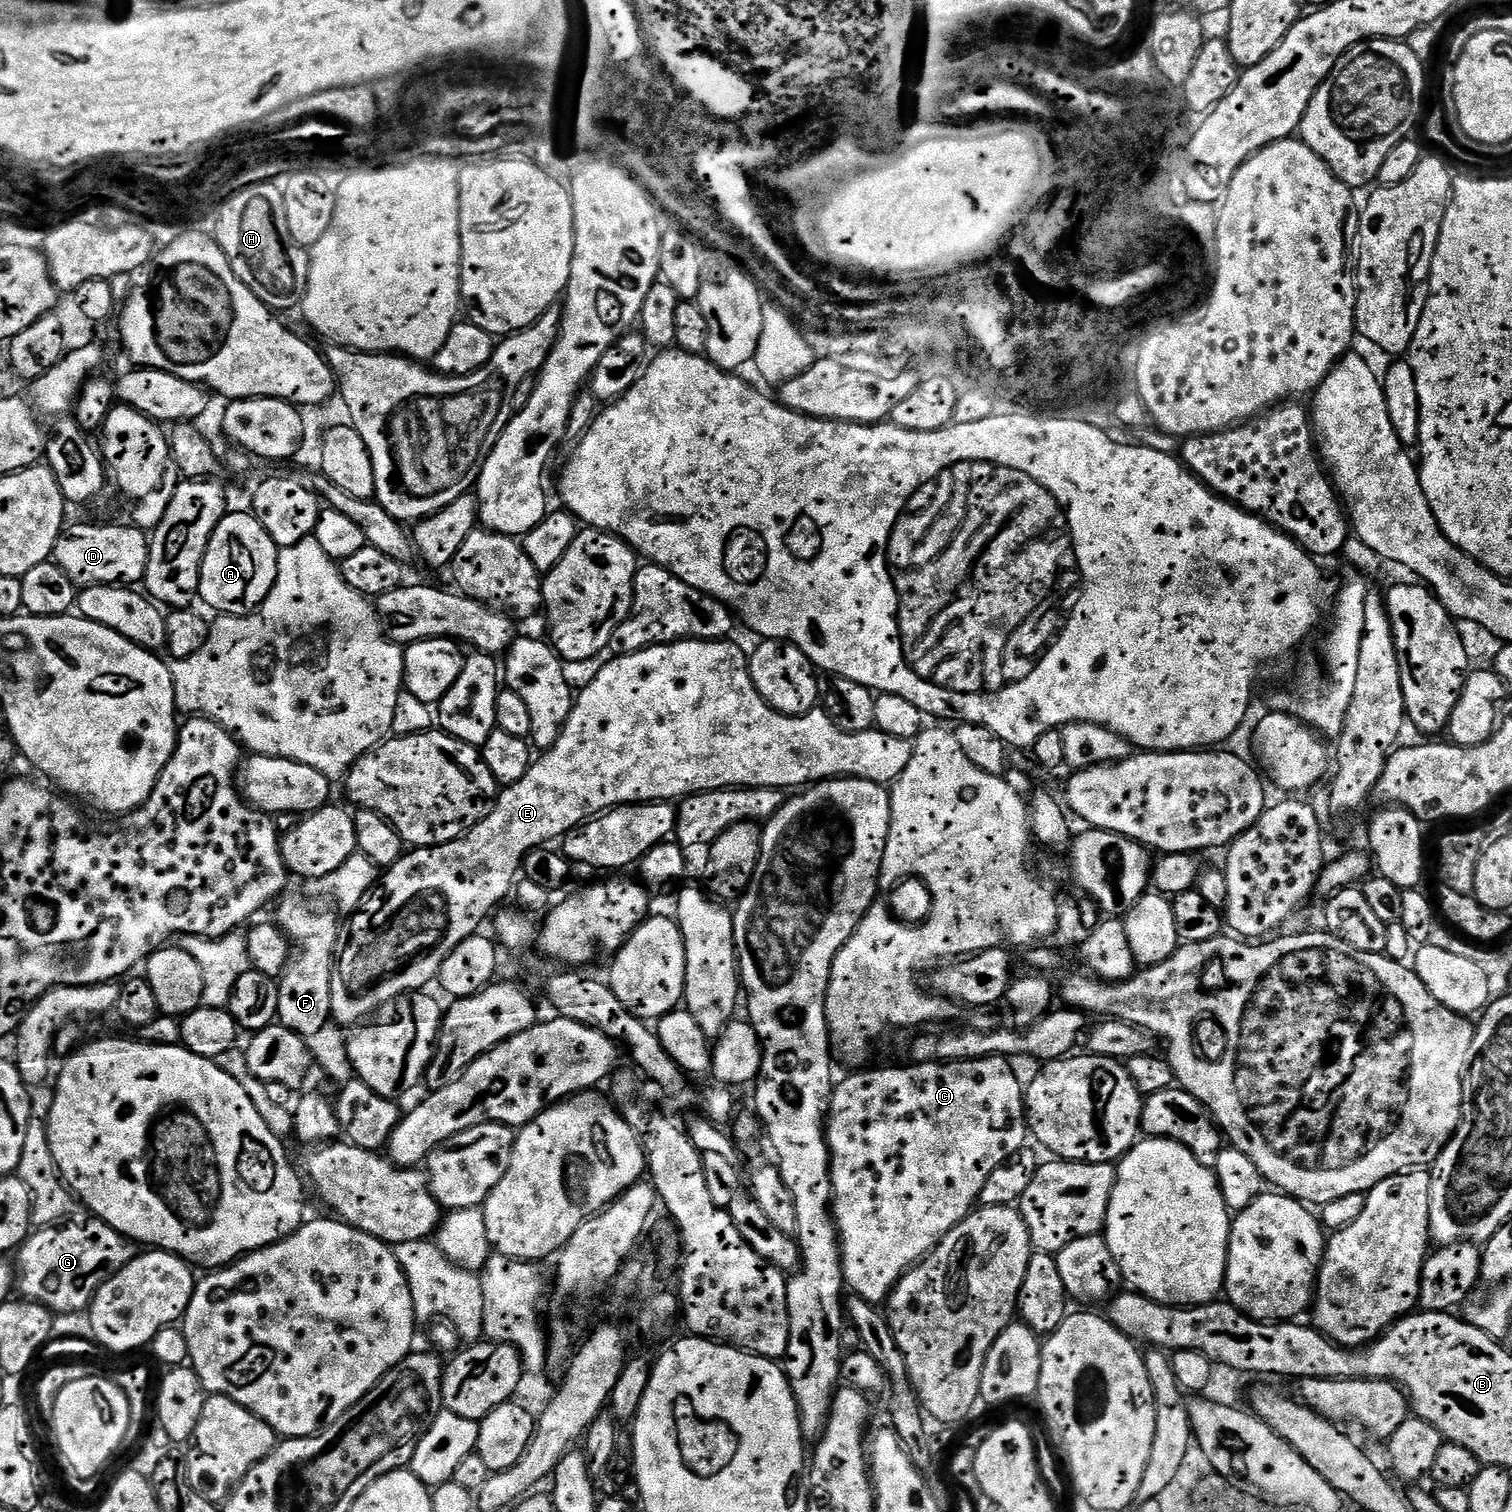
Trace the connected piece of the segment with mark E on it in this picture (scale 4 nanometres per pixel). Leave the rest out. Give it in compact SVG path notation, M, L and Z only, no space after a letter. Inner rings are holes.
M731 639L726 640L676 640L673 644L655 644L653 648L644 648L641 652L616 656L609 664L604 664L596 672L596 677L575 693L572 701L572 709L566 718L566 726L562 734L558 734L558 742L554 742L552 748L543 754L537 755L532 761L530 770L518 778L518 782L507 785L497 795L496 802L484 819L457 840L451 840L445 844L439 844L433 848L417 848L405 851L398 863L393 864L379 877L378 883L371 893L364 899L363 905L351 913L352 920L346 924L346 939L338 952L338 959L334 964L332 989L330 990L330 1002L332 1003L332 1020L340 1024L359 1025L386 1005L391 1004L402 995L410 992L419 992L427 989L428 983L435 981L440 975L442 962L466 938L477 935L481 931L480 923L493 915L497 906L503 905L509 898L510 889L521 871L526 854L530 854L536 848L551 845L551 840L559 841L568 835L574 828L580 827L585 820L599 816L600 813L610 808L617 808L623 804L648 804L652 800L676 802L686 796L694 796L697 792L713 792L719 788L778 788L781 790L796 790L801 786L807 786L817 780L831 780L841 776L853 776L859 780L869 780L875 784L889 785L895 783L898 777L905 772L910 758L914 754L913 743L902 738L894 738L894 734L885 732L847 732L838 726L822 710L813 711L803 716L786 716L783 712L777 712L770 707L758 694L758 690L752 681L752 675L748 669L750 659L747 651L743 652L738 645L732 644Z

